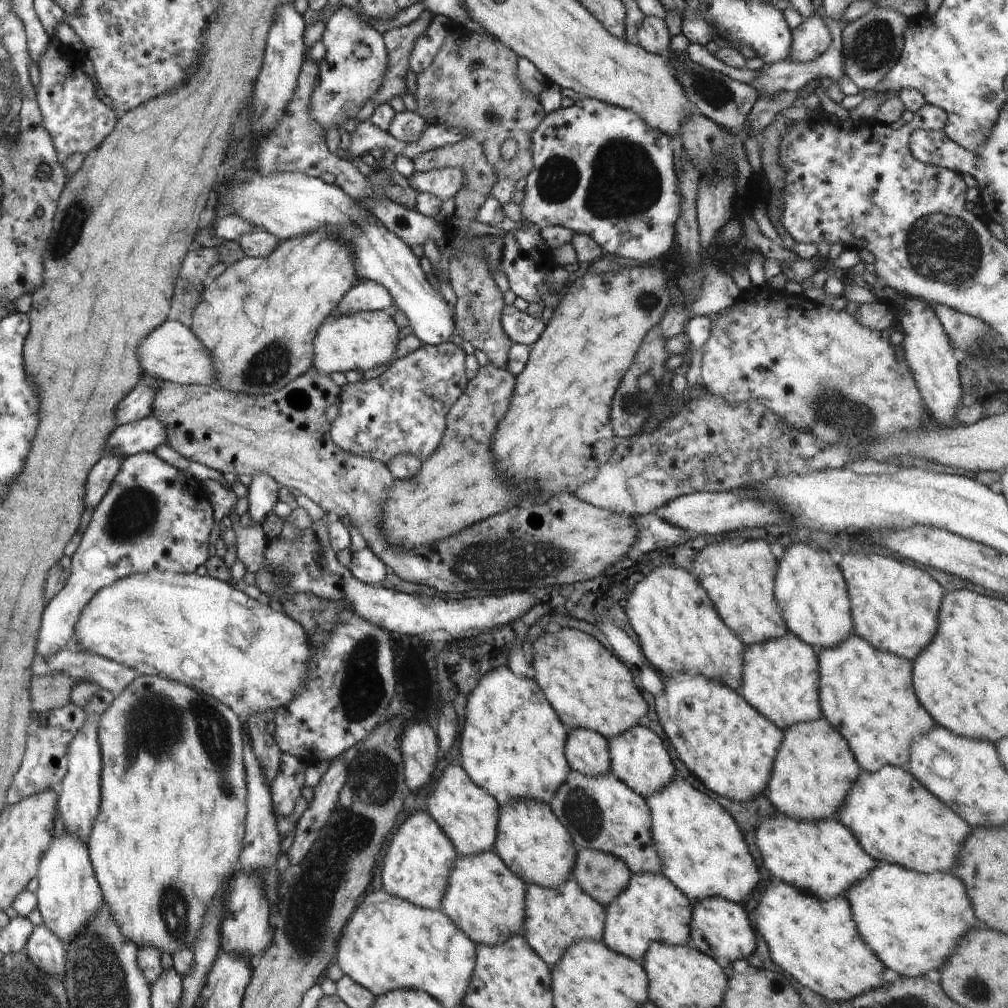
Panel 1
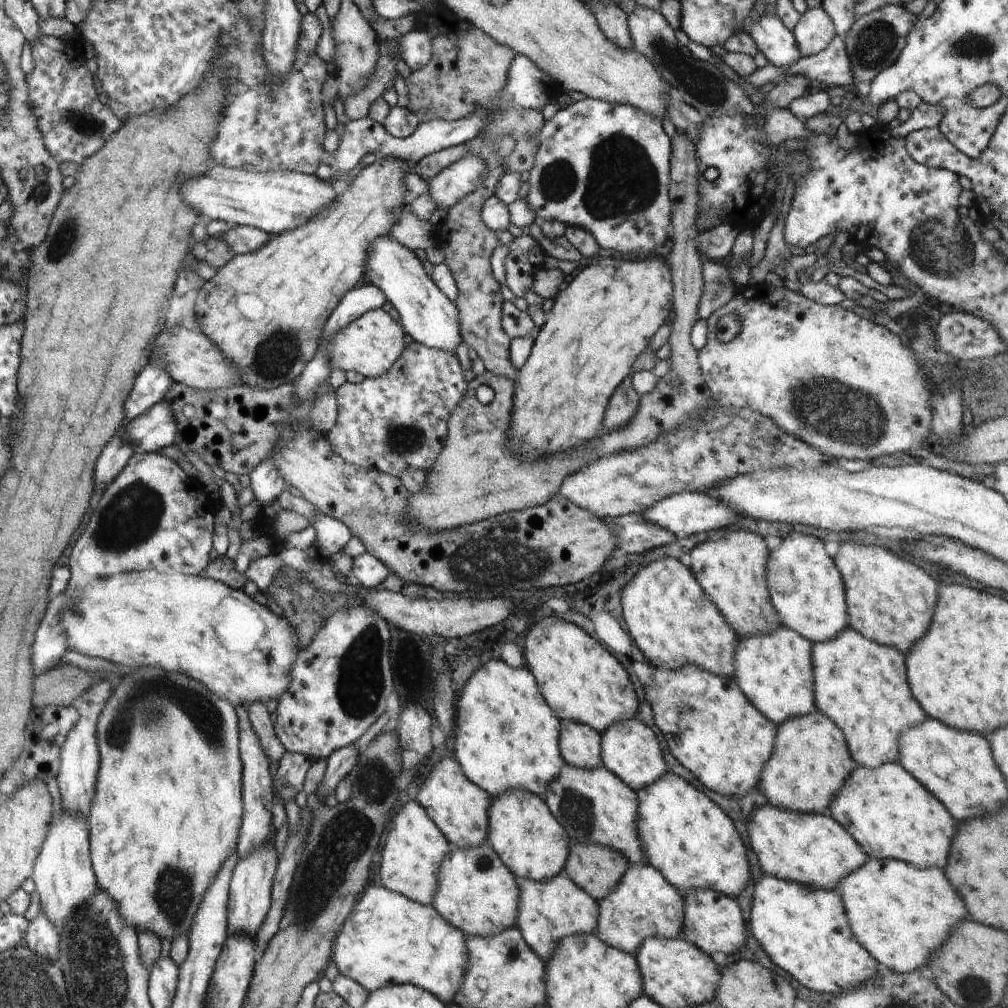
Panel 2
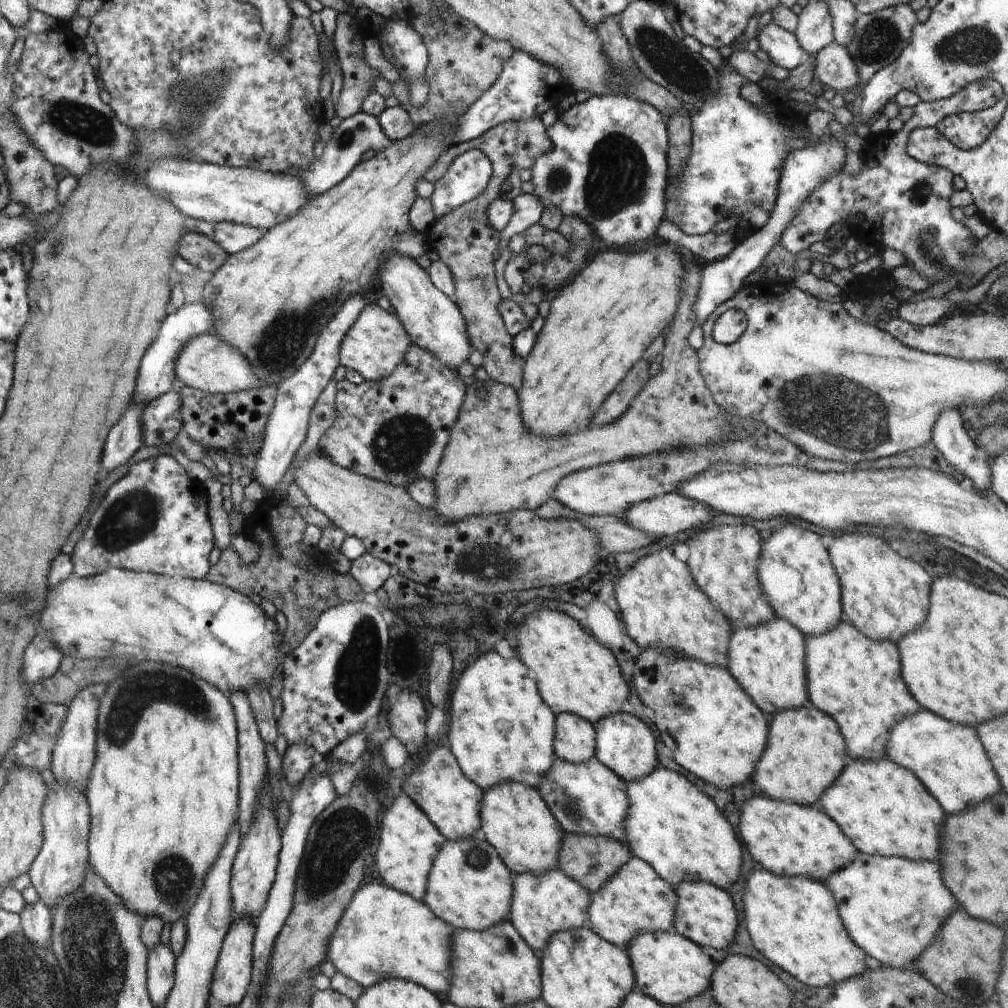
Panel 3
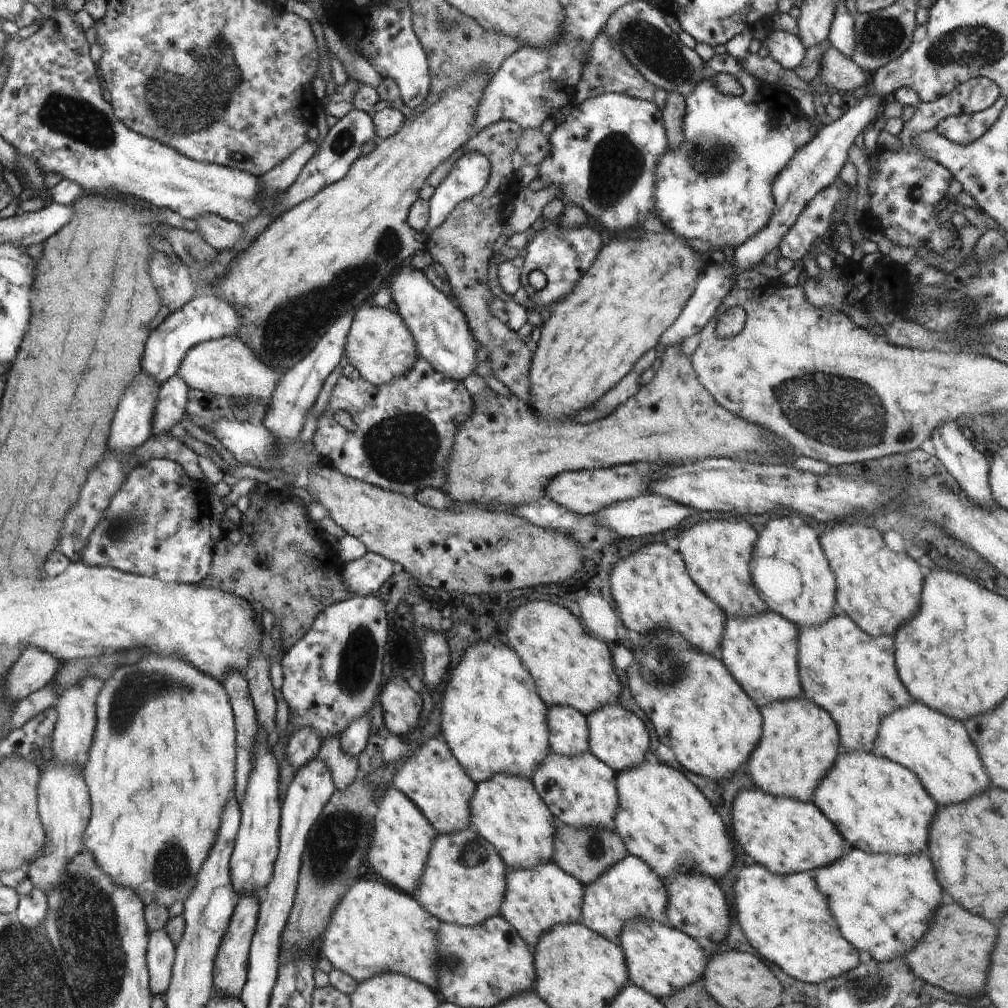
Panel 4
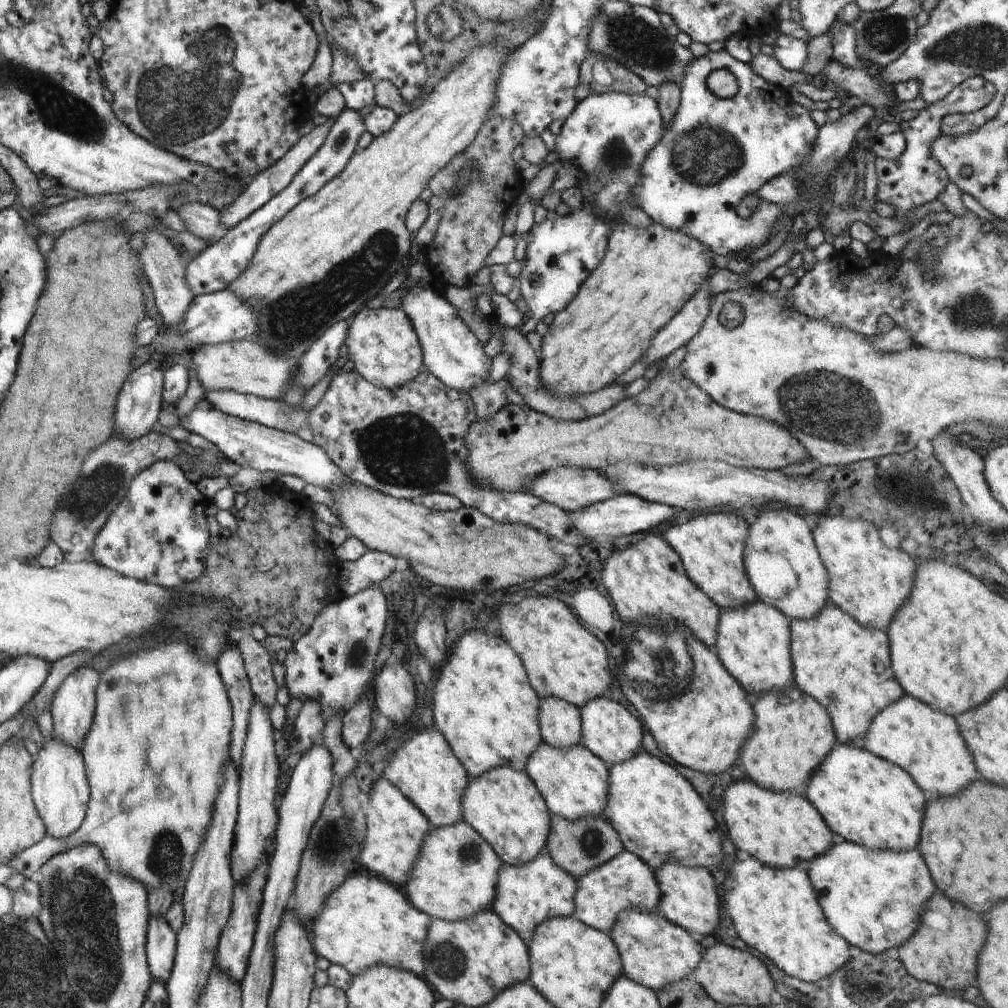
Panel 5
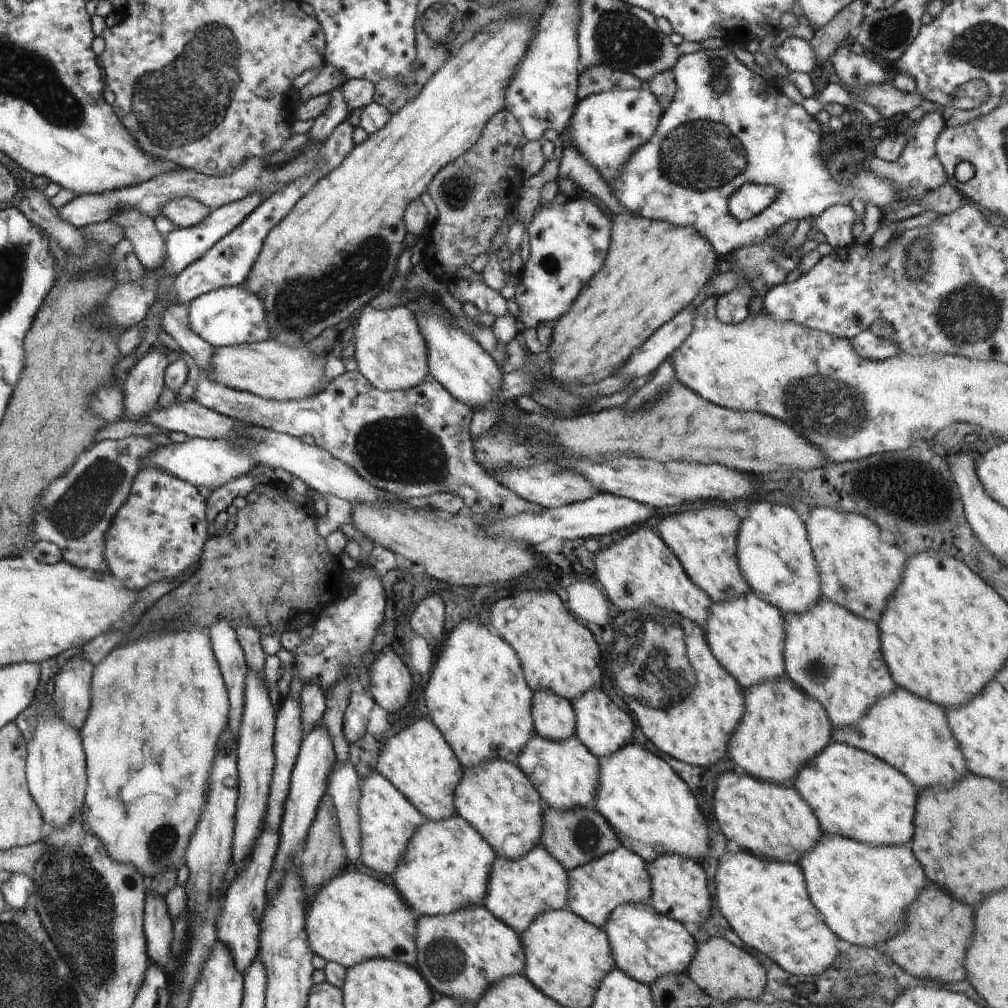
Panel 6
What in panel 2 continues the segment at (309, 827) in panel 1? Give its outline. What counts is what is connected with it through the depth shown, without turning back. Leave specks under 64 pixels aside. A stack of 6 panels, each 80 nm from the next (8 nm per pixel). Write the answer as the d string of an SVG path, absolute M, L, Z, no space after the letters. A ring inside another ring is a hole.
M354 744L335 750L327 758L327 769L316 790L318 797L329 797L335 794L338 783L342 782L342 779L354 768L359 754Z

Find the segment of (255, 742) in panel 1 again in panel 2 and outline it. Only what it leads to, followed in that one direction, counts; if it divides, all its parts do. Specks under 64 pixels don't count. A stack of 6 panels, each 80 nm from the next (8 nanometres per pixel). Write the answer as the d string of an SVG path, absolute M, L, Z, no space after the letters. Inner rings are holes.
M266 703L250 704L246 709L248 718L251 720L252 730L258 737L258 742L270 764L271 762L279 762L286 750L276 736L275 725L270 721L270 713L266 709Z

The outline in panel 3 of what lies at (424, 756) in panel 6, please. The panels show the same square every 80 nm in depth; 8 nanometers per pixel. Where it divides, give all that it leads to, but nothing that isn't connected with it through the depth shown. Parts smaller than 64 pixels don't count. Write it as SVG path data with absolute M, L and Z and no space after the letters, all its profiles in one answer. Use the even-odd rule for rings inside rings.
M449 747L436 748L420 762L402 783L402 789L448 841L461 841L481 831L483 790L462 772Z

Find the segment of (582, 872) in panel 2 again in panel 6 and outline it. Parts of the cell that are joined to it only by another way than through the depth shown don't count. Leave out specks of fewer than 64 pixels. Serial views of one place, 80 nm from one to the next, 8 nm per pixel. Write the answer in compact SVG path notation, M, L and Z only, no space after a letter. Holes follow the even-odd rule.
M544 800L541 805L543 833L540 844L566 869L567 873L622 846L613 828L596 808L576 807L571 811L556 810L549 807Z

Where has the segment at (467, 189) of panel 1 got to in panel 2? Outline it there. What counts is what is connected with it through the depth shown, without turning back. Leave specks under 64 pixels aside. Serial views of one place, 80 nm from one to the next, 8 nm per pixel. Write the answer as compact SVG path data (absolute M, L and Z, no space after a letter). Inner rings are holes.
M476 135L476 138L465 144L428 154L412 170L424 180L432 180L434 176L438 176L438 172L442 172L468 154L476 154L478 158L482 158L486 162L488 174L482 182L479 193L474 195L470 201L454 205L448 210L446 219L435 228L434 240L436 240L437 246L443 250L445 264L450 268L456 282L458 298L456 298L455 306L460 318L460 333L463 342L468 345L468 348L476 351L486 366L486 371L504 376L512 382L518 380L519 369L514 368L514 364L510 360L511 339L506 335L502 325L502 306L505 300L500 290L501 285L494 278L490 262L494 250L501 241L482 221L481 210L485 203L496 194L498 182L506 172L502 162L506 162L506 158L514 148L515 141L512 136L502 136L498 140L490 140L490 138Z

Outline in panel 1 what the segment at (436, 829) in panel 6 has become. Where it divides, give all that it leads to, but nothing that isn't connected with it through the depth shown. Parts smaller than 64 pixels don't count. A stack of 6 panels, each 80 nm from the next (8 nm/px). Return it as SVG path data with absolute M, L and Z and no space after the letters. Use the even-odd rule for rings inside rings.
M494 850L458 856L441 910L475 945L501 945L513 935L524 934L526 889L525 882L508 870Z

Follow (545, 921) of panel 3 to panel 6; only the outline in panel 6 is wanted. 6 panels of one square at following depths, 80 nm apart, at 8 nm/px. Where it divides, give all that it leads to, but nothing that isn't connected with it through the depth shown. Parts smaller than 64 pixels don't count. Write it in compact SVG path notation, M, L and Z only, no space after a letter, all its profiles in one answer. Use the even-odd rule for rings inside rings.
M538 844L517 861L496 857L483 905L521 935L544 911L568 909L568 891L569 876L566 869Z

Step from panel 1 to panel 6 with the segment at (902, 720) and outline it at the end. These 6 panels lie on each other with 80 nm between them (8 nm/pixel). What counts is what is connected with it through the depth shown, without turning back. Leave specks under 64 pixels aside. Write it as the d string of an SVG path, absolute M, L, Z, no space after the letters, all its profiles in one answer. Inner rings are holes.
M822 597L805 613L783 613L785 672L817 700L836 729L857 728L860 719L897 684L883 659L878 624Z

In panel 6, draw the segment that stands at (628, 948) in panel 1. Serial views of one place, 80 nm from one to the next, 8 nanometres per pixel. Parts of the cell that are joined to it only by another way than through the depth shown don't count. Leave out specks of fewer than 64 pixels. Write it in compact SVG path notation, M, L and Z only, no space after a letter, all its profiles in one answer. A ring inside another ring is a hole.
M624 846L602 855L599 859L575 868L568 873L569 891L568 910L593 924L600 930L605 930L610 913L624 903L648 904L651 899L651 878L643 858L634 854Z

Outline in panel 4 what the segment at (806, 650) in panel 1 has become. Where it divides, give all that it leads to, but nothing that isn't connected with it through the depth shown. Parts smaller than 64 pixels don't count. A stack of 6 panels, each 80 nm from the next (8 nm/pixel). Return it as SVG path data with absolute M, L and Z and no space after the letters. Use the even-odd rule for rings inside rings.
M767 610L766 613L751 618L727 617L724 622L720 652L721 662L757 708L786 698L803 698L798 678L798 627L783 618L780 613Z

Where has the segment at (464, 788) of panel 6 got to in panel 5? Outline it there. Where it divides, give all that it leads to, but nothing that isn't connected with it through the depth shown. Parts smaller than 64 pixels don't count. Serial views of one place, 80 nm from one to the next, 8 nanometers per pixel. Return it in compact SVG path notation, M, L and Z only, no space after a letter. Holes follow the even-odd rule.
M496 767L484 773L477 779L470 778L463 799L463 820L468 823L499 856L504 863L512 866L522 866L534 860L538 855L547 853L546 846L551 825L551 813L538 792L533 780L526 771L515 771L512 767Z

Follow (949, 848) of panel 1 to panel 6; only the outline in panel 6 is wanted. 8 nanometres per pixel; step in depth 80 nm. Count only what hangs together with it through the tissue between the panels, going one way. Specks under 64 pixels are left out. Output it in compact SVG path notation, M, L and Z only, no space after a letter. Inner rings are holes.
M828 743L828 746L804 765L793 779L791 788L796 789L817 816L822 831L842 835L856 842L874 846L910 846L914 836L914 806L918 800L918 788L897 768L881 758L846 743Z

